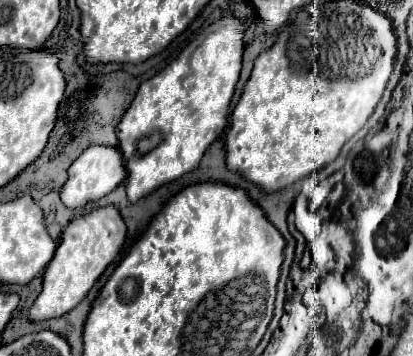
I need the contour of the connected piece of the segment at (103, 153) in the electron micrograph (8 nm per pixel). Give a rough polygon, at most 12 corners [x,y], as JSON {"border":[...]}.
{"border":[[87,147],[69,167],[65,207],[97,201],[127,179],[117,147]]}

